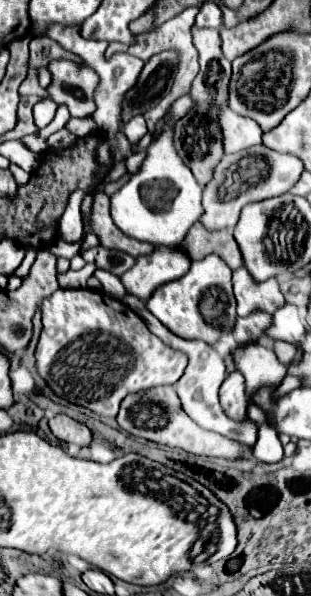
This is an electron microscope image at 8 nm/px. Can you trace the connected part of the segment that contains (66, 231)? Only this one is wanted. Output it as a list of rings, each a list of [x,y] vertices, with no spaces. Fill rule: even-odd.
[[[102,179],[98,180],[93,188],[87,190],[76,190],[72,196],[70,196],[70,202],[60,218],[60,236],[66,240],[66,242],[78,242],[82,238],[82,216],[80,216],[80,206],[82,206],[82,200],[91,193],[95,187],[102,182]]]

